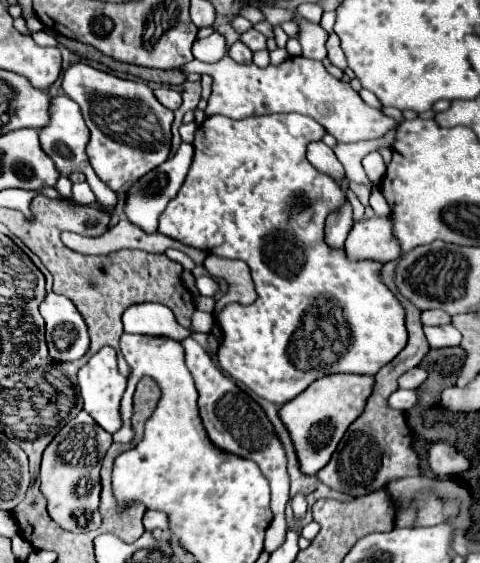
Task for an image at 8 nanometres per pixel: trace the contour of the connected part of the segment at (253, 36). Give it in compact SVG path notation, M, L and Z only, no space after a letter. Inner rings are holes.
M248 29L240 35L240 41L246 43L252 51L260 51L260 49L266 49L266 37L262 33L258 33L256 29Z

